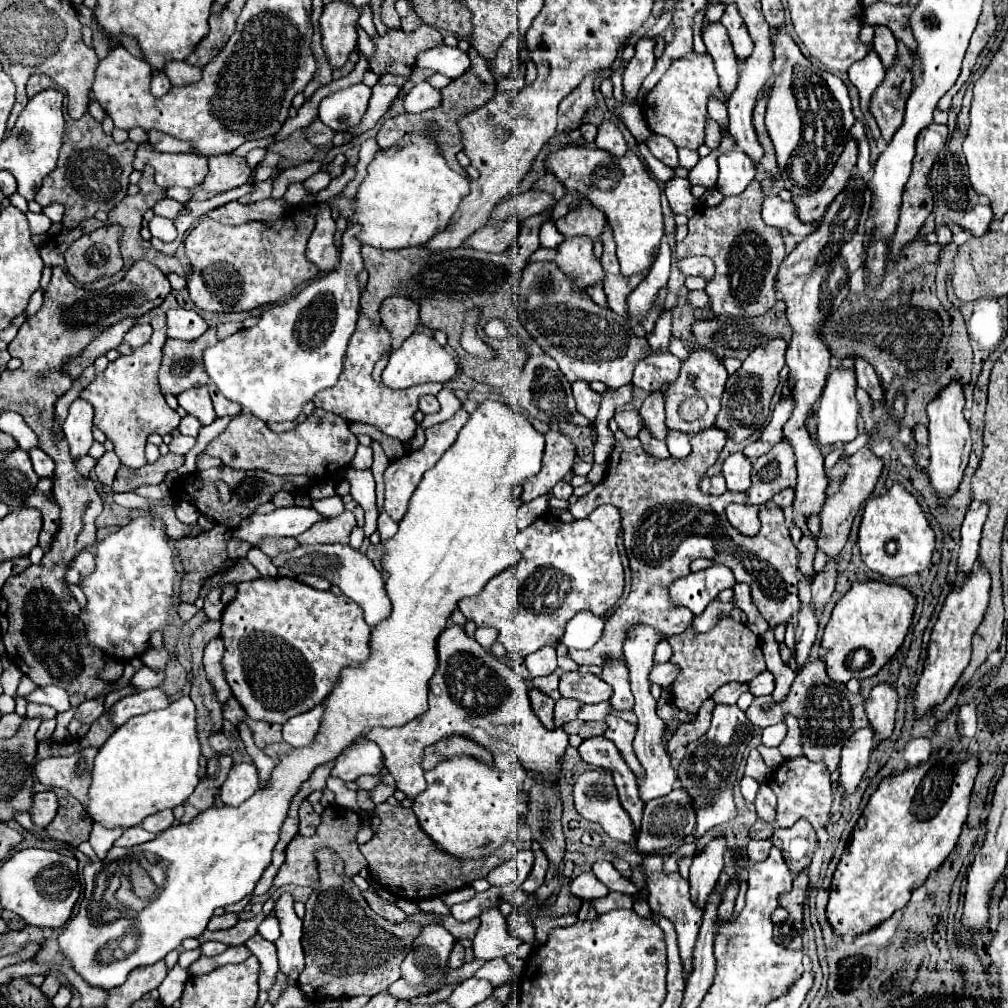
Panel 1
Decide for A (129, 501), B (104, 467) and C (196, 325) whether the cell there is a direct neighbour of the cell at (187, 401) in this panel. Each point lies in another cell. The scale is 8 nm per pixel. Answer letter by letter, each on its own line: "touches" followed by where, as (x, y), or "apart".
A: apart
B: apart
C: apart

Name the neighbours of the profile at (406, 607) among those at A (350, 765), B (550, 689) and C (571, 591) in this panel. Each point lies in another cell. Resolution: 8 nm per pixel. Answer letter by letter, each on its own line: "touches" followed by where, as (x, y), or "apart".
A: touches (348, 745)
B: apart
C: touches (498, 573)

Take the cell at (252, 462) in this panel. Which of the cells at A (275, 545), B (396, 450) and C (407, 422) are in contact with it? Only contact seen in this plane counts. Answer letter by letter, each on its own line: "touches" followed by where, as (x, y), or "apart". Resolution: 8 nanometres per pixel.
A: apart
B: touches (351, 430)
C: touches (334, 414)

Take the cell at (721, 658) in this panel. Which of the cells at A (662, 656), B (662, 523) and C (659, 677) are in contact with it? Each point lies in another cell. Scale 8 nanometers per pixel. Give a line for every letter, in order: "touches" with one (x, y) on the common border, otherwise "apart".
A: touches (671, 648)
B: touches (762, 653)
C: touches (678, 673)

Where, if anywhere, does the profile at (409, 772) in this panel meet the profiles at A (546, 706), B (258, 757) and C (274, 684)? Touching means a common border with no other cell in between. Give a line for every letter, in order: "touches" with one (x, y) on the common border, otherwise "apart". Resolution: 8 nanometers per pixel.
A: touches (535, 714)
B: apart
C: apart

